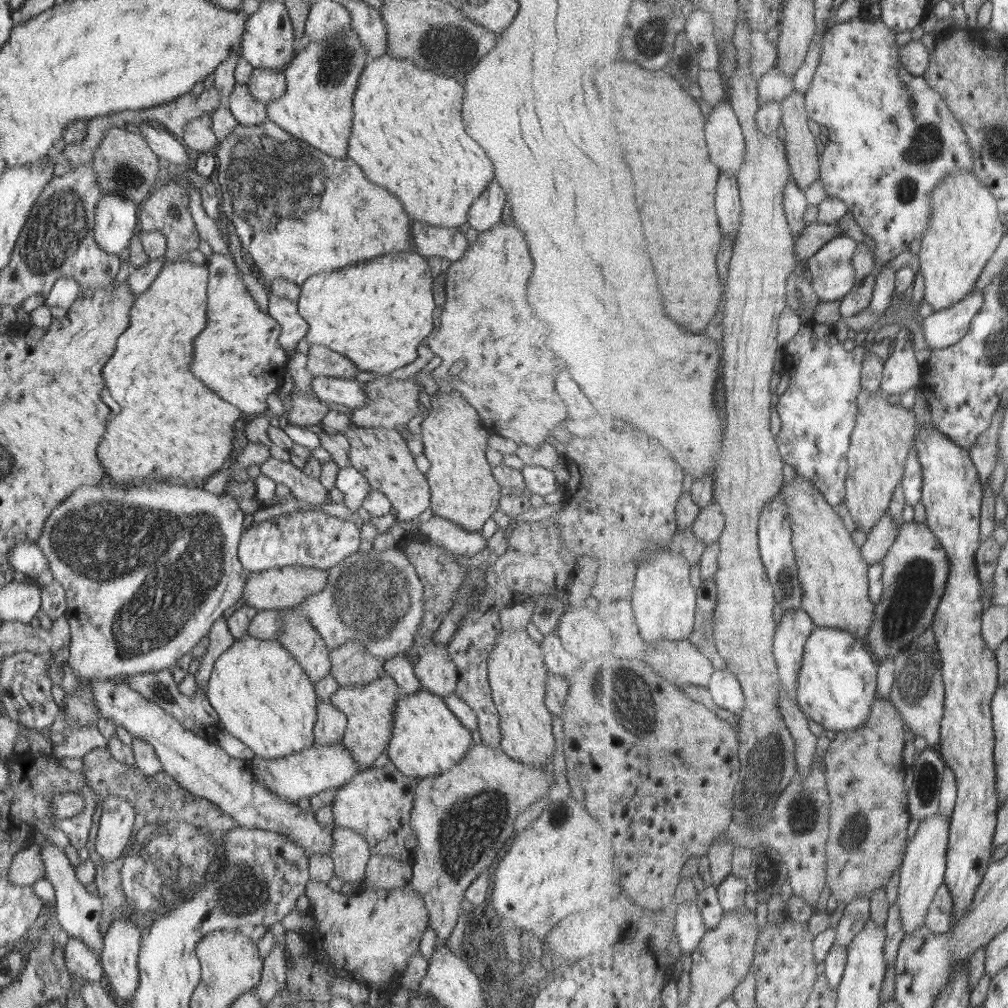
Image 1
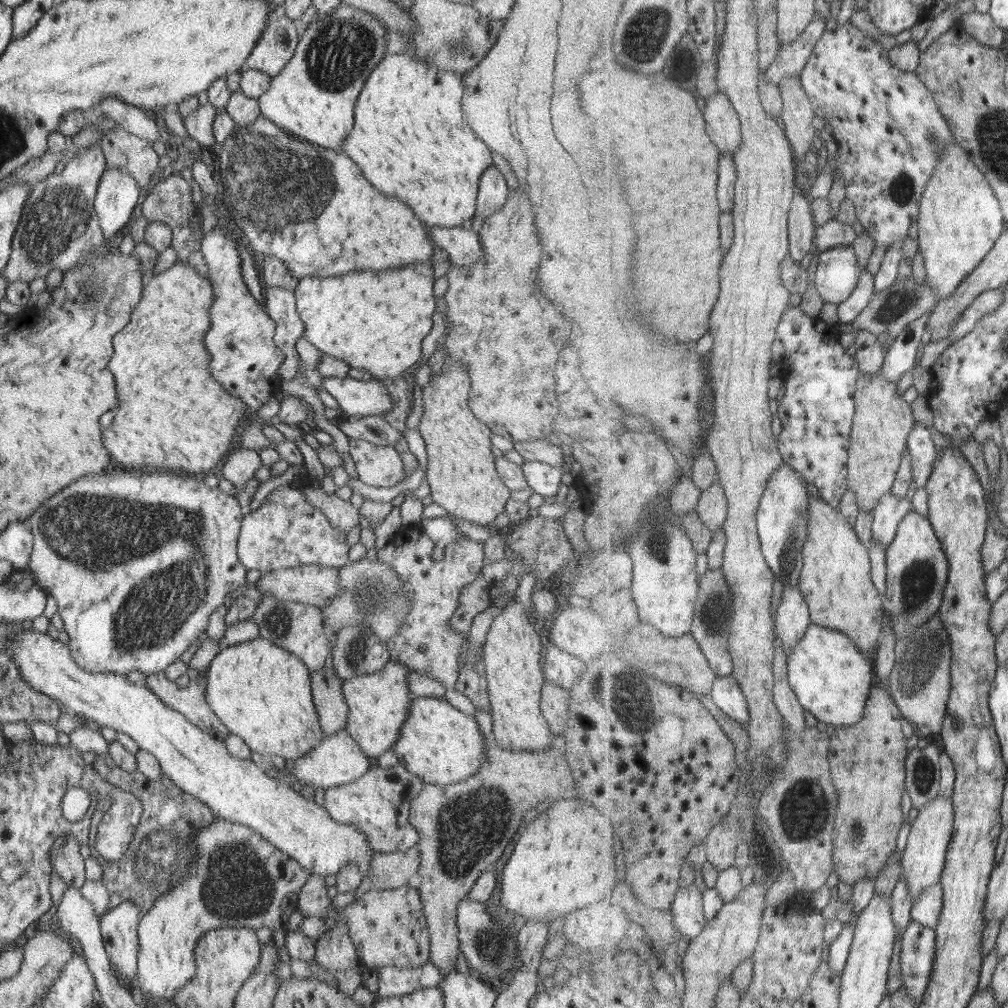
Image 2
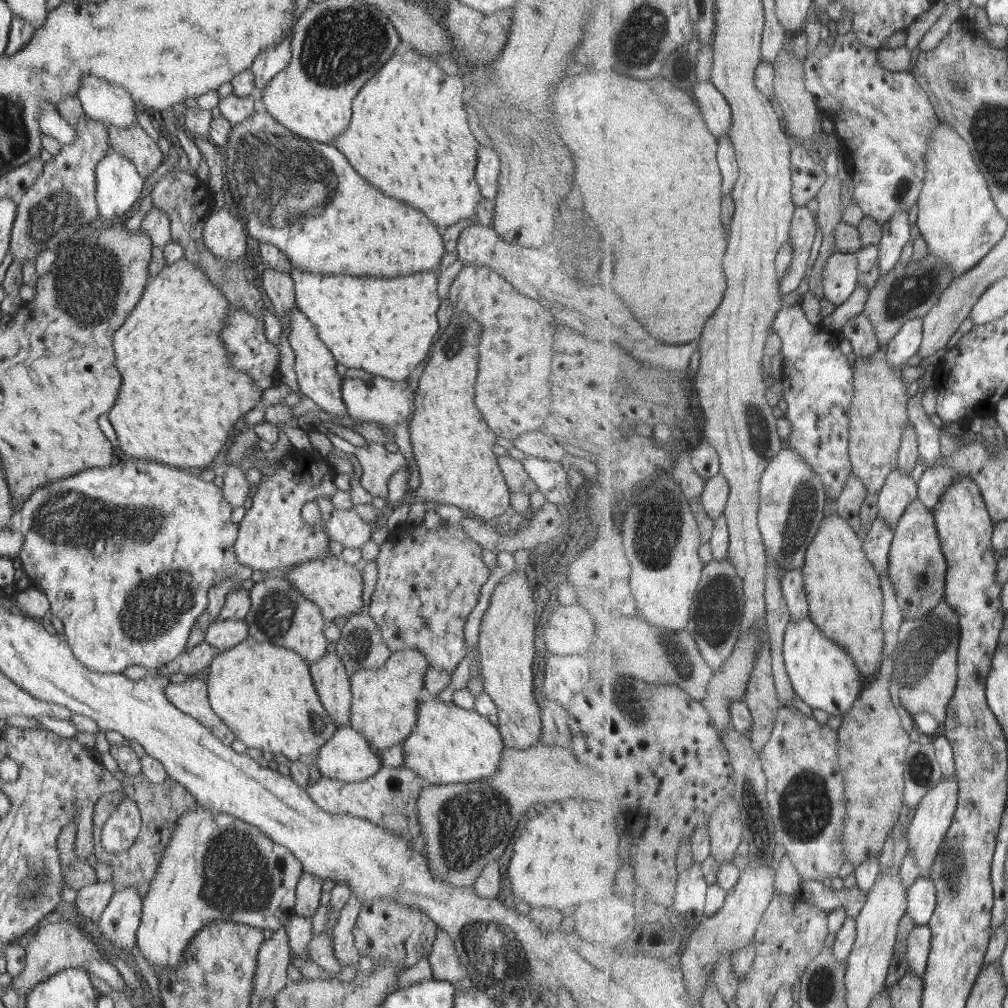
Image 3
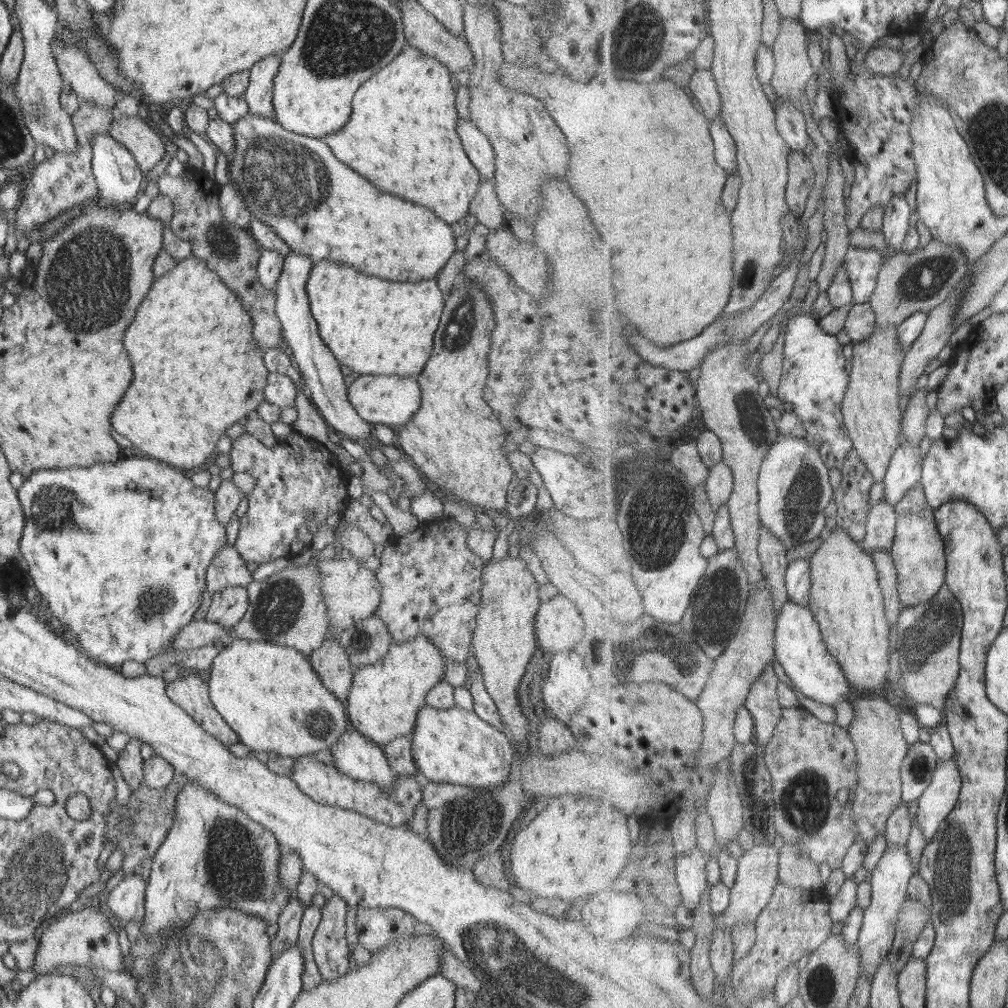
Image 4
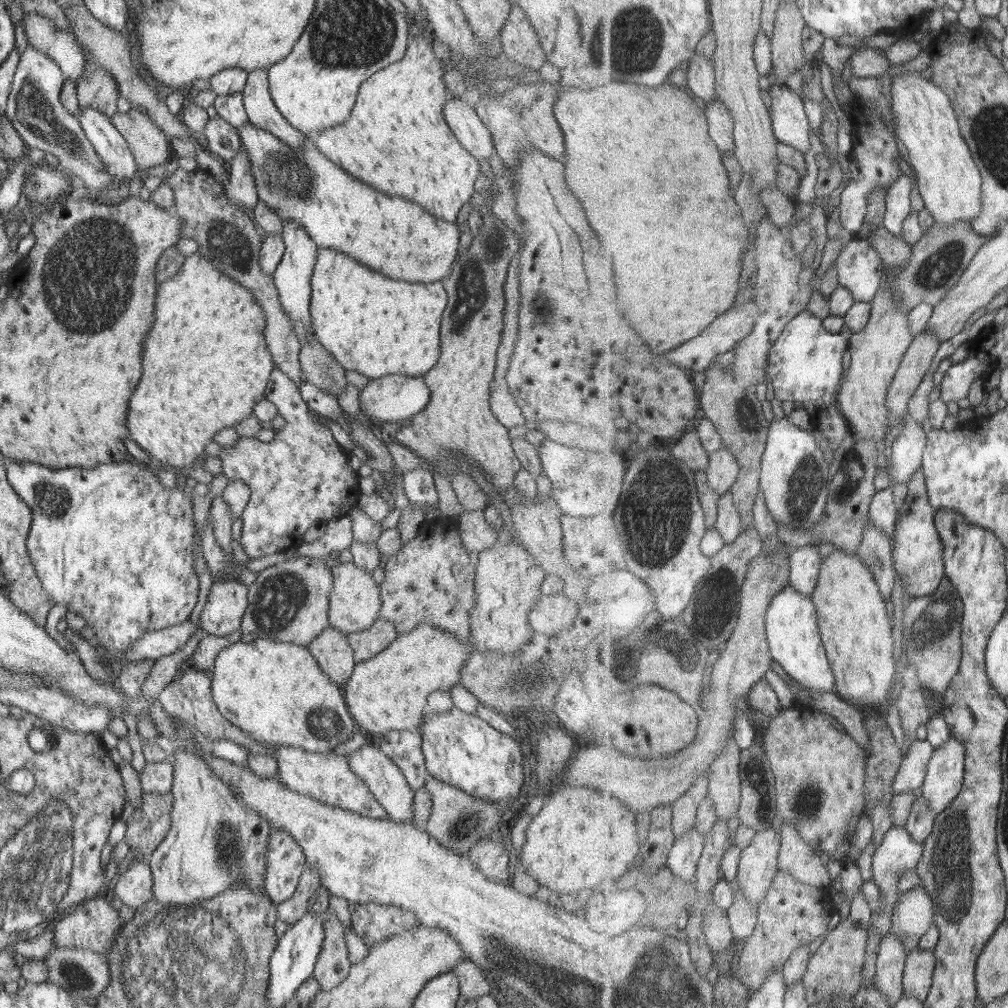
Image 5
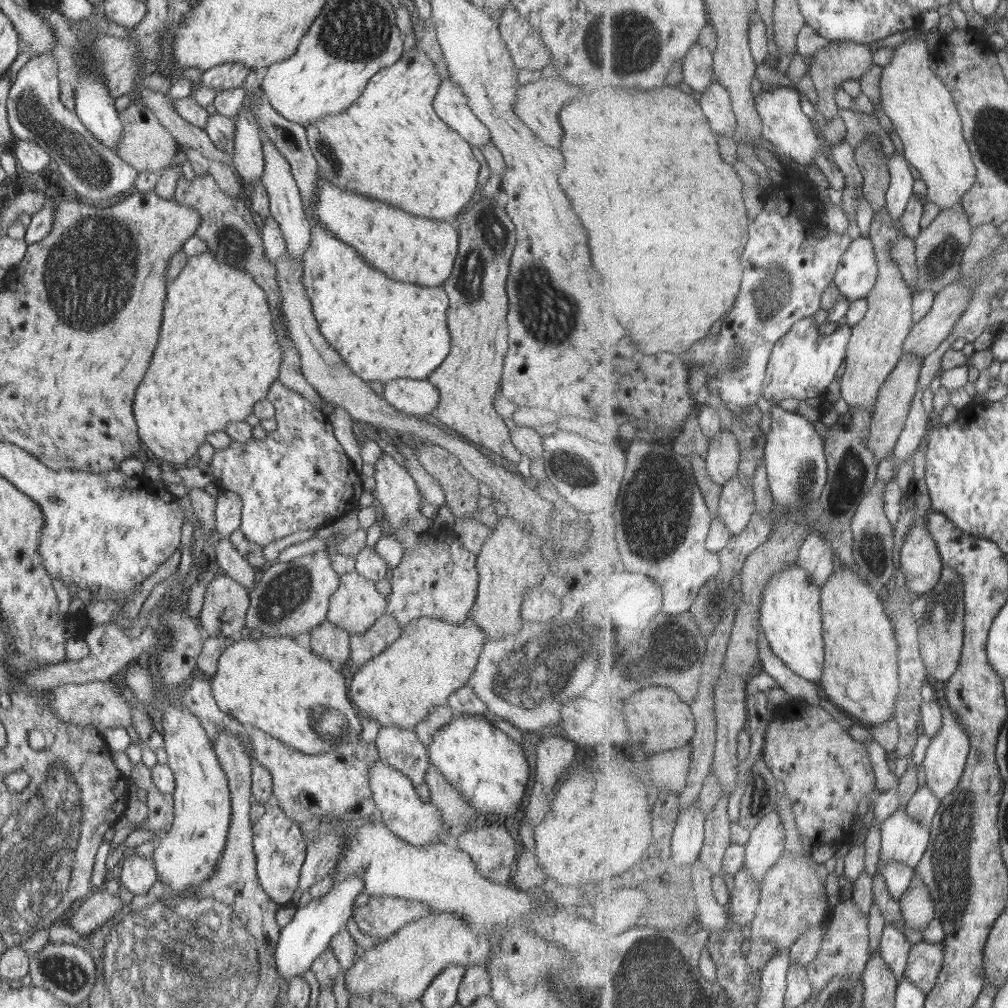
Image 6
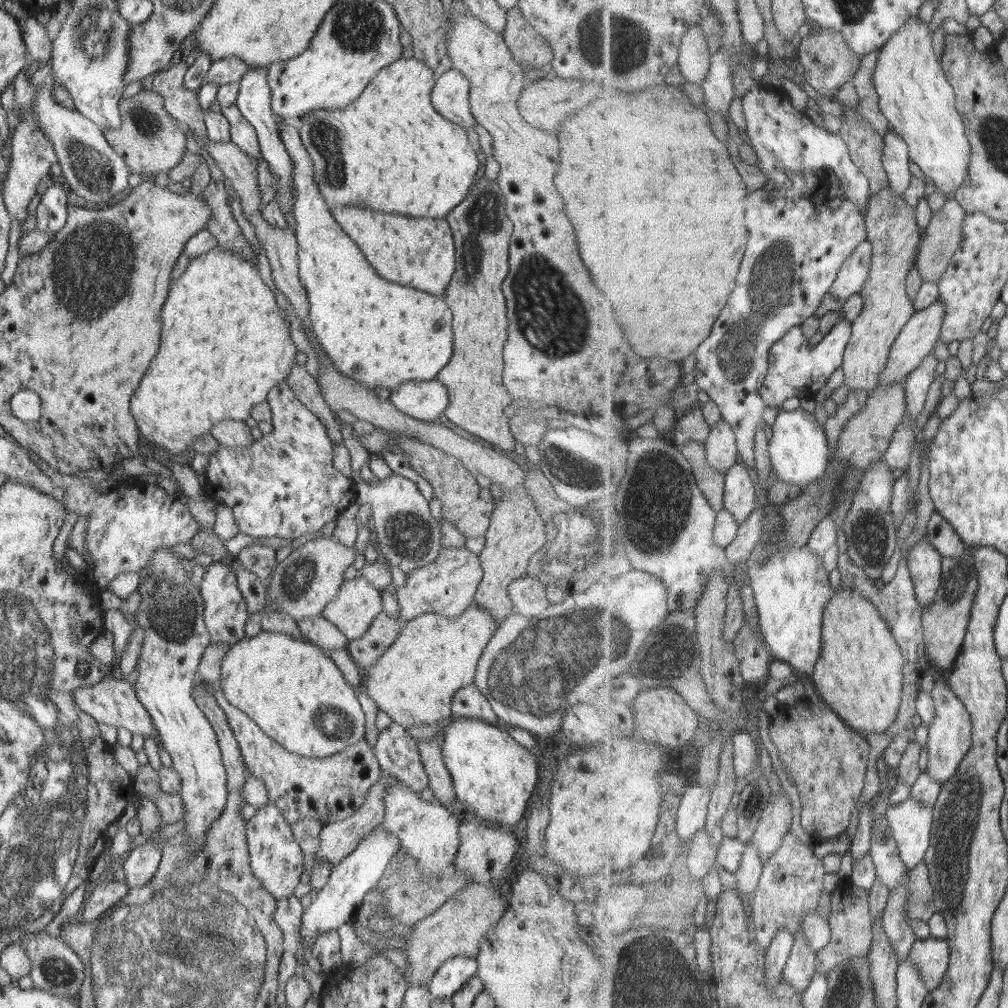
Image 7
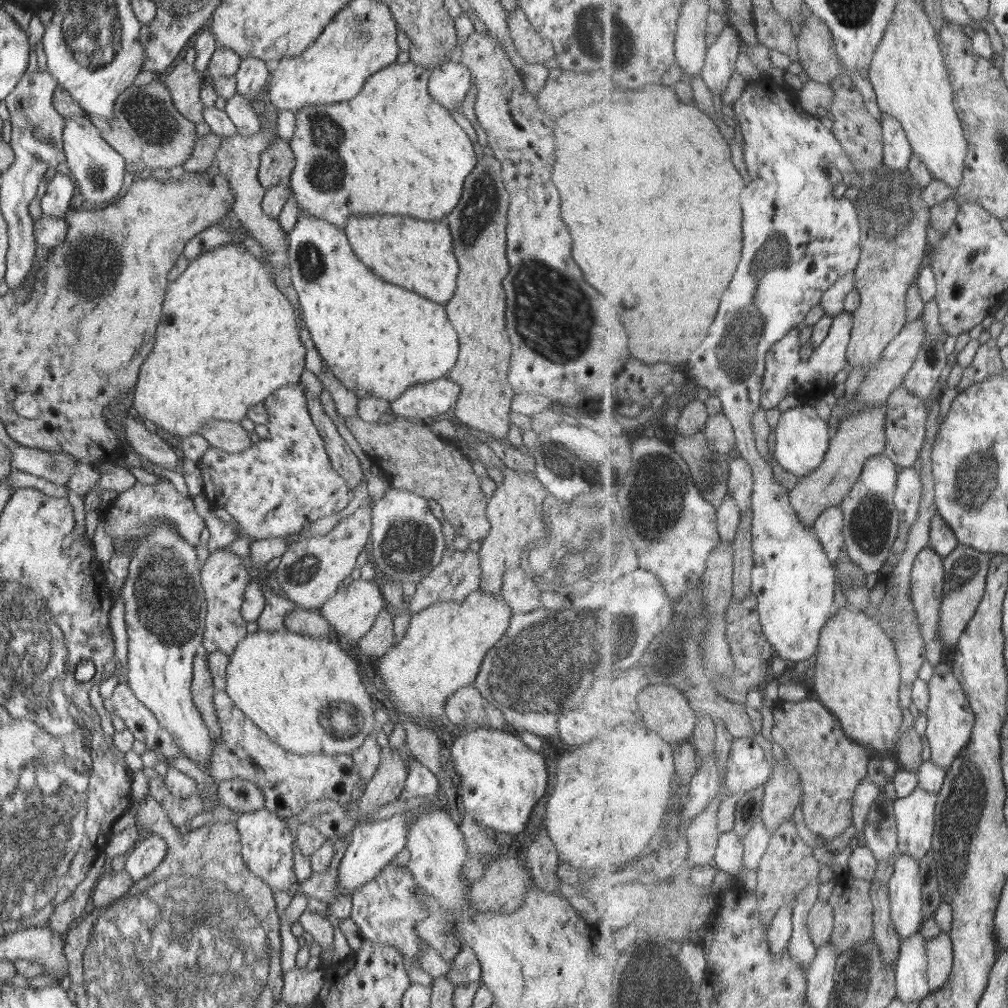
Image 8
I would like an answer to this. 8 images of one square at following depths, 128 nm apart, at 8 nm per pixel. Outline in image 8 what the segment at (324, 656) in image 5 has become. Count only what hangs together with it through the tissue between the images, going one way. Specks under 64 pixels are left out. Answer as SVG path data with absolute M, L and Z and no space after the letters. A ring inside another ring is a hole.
M293 608L283 617L283 624L287 631L300 635L325 637L325 639L336 637L330 624L315 610Z

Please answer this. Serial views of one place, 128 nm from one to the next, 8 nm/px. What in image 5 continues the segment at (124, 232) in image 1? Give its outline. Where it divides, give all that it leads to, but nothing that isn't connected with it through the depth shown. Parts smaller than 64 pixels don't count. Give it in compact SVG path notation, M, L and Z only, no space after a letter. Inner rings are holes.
M85 107L80 109L77 119L85 138L103 163L103 169L115 177L113 181L127 183L133 178L136 162L121 133L111 124L110 117L95 107Z

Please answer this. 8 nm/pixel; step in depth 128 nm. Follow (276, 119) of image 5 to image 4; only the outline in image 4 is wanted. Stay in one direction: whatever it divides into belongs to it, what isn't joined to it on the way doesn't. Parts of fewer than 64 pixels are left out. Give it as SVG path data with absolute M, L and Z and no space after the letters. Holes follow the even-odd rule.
M281 54L261 58L248 71L248 83L242 94L248 113L275 121L271 105L273 77L277 73Z

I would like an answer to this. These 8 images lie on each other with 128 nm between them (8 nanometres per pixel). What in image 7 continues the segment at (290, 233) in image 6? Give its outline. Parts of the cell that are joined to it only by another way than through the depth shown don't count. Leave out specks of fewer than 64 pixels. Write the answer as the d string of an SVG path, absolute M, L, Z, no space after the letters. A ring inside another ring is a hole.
M251 65L247 71L241 75L239 88L237 91L234 105L239 109L241 116L253 126L255 129L256 139L258 142L260 157L267 161L269 171L273 173L275 181L277 181L277 190L275 200L279 203L279 209L283 213L283 218L289 213L289 207L293 206L293 202L289 200L291 191L291 160L286 153L283 143L279 140L279 125L275 121L275 114L270 109L270 90L266 79L266 66Z

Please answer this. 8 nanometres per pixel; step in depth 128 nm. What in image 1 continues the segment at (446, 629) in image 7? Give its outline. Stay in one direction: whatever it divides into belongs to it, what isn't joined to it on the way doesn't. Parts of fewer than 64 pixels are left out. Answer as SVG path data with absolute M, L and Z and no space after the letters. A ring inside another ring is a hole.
M383 674L366 684L338 687L329 698L345 716L346 726L342 743L345 749L350 750L351 757L360 770L372 768L374 760L385 751L387 738L391 736L391 710L395 708L393 704L398 698L395 682Z

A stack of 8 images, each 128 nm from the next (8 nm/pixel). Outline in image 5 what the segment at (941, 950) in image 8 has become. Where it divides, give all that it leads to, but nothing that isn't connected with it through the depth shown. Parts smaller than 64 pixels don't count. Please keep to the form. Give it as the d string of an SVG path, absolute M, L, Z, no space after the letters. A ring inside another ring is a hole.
M919 948L908 954L905 976L906 992L915 995L925 1003L935 982L935 968L937 968L937 956L934 950Z

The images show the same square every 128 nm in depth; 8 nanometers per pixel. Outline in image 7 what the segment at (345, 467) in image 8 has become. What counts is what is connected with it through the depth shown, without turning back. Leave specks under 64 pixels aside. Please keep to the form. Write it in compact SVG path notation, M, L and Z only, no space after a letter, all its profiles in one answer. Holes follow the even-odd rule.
M293 364L289 376L283 381L289 385L295 398L318 418L327 439L332 444L342 442L340 426L334 419L320 394L320 388L313 377L307 374L304 365Z

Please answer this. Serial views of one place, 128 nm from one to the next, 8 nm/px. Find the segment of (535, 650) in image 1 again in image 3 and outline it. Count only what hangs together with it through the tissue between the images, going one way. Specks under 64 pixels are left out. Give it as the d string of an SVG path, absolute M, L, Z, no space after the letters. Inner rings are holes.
M523 569L501 576L483 612L478 630L478 666L483 690L495 703L496 727L505 747L524 749L541 738L540 708L531 694L531 662L534 656L535 592L529 587Z

